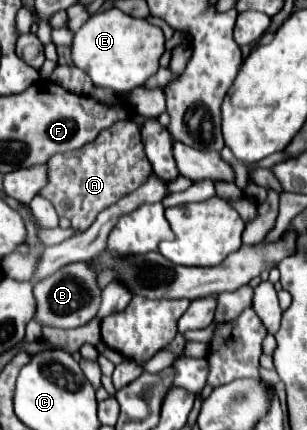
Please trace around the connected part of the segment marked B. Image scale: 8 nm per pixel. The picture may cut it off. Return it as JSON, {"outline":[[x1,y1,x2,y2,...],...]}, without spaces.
{"outline":[[88,262,80,264,66,264,66,268,60,268,60,272,54,272,52,276,46,276,44,280,34,284,34,296,38,302,36,320,42,326,54,326,54,328,78,328,86,322,90,322,100,308,100,286,96,282,96,272,88,268]]}

